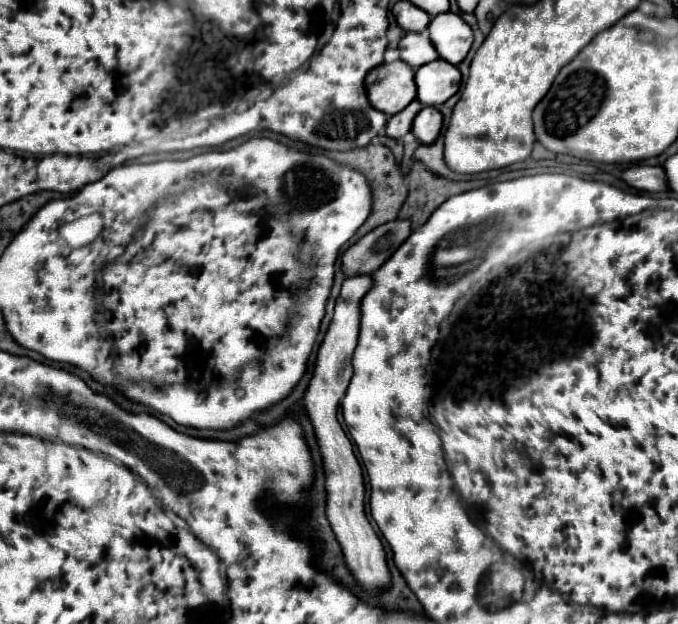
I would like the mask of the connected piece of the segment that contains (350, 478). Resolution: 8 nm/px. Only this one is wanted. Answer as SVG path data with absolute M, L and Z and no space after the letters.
M370 274L350 276L342 284L342 292L336 300L334 318L328 326L328 332L324 336L324 342L318 350L314 376L310 380L310 386L304 396L304 408L314 424L314 432L320 444L320 452L324 458L324 470L326 470L326 492L328 492L328 504L326 514L332 524L332 530L342 546L344 558L348 568L352 570L354 578L372 592L380 592L390 584L390 572L386 566L386 554L382 548L380 538L376 536L372 524L366 518L364 512L364 478L362 468L352 452L352 444L346 438L342 426L336 420L336 410L340 400L344 398L344 392L352 378L352 354L356 348L358 332L360 332L360 302L366 296L366 292L374 286Z

